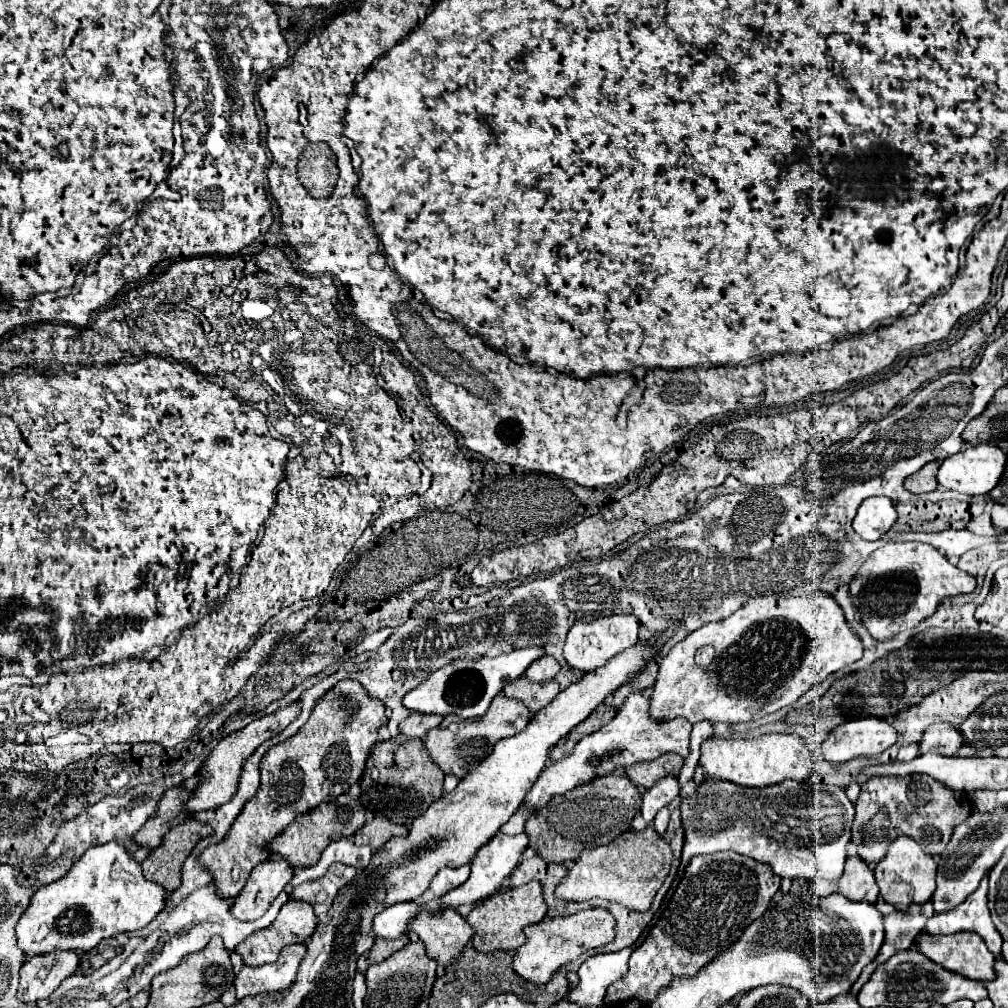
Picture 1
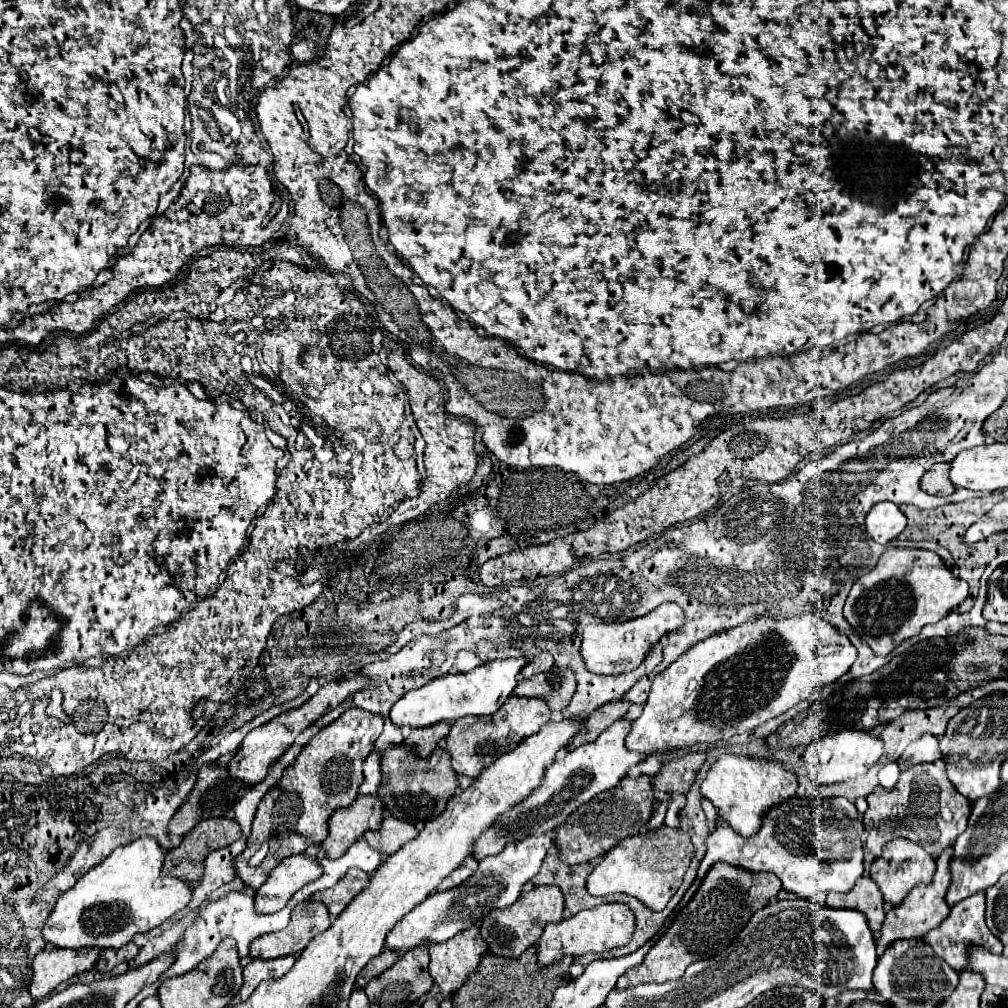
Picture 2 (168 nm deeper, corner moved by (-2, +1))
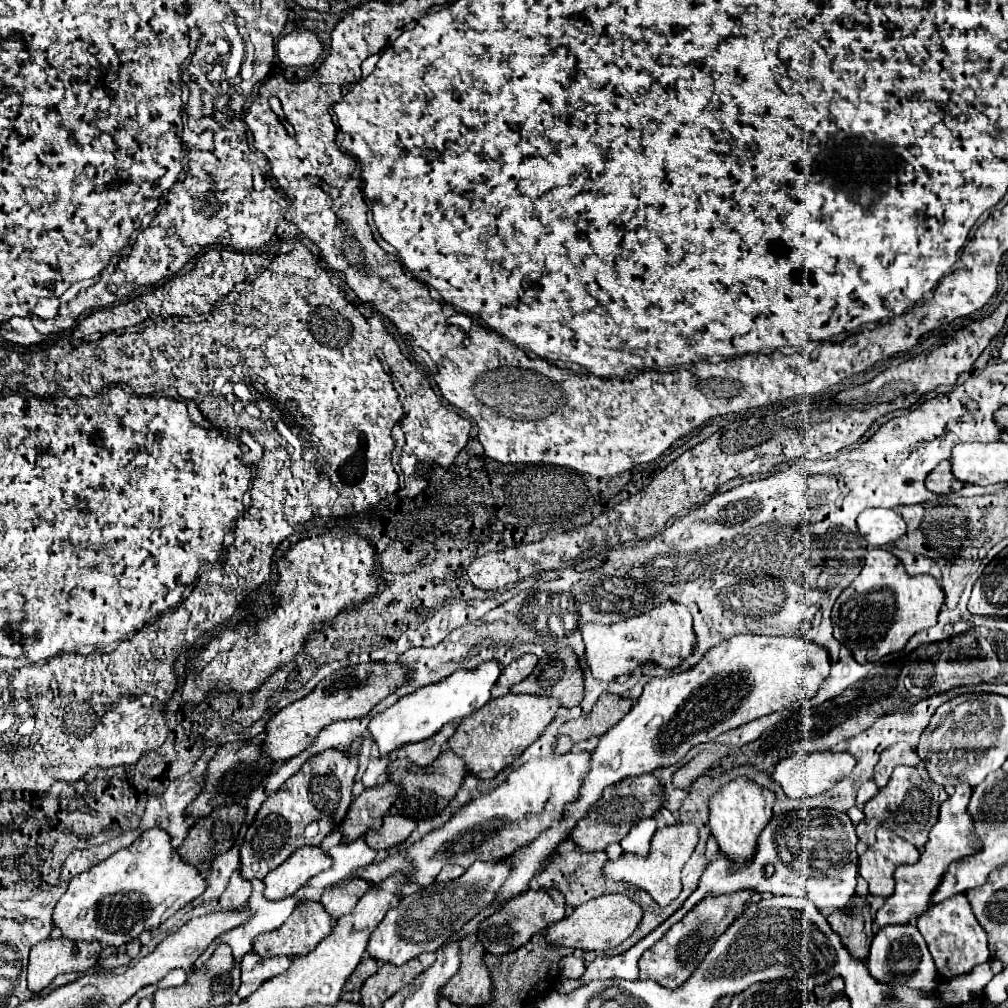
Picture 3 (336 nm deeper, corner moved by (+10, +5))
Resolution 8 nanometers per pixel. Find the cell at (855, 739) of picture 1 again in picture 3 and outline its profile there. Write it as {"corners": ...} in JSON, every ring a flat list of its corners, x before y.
{"corners":[[798,752,786,760,782,760,774,772,772,772,772,780,776,784,782,786,784,794,788,798,796,798,796,800,804,800,804,798,812,798,812,796,820,796,826,790,830,790,836,782,840,782,842,778,850,776,850,772,854,770,856,760,850,754,832,754,832,752,820,752,820,754,806,754,806,752]]}

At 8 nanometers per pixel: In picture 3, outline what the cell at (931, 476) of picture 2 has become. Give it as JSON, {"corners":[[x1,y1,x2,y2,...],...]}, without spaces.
{"corners":[[950,460,938,464,926,478,926,488,930,492,936,492,936,494,948,494,950,490,960,490,964,488,962,480,958,480,954,474,952,474,952,468,950,468]]}

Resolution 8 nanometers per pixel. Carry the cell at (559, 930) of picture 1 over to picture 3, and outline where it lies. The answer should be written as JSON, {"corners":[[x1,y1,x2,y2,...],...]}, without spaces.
{"corners":[[606,894,602,898,590,900,578,908,574,908,572,914,568,914,562,922,556,922,548,928,546,940,554,946,570,946,580,948,584,952,604,952,618,944,622,944,626,938,632,936,632,932,638,928,642,920,642,908,632,898,624,894]]}

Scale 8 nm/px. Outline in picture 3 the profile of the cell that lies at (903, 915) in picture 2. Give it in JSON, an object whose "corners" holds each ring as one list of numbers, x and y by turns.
{"corners":[[958,784,954,788,954,794,948,796,946,802,940,804,940,818,930,830,930,838,924,846,924,852,920,854,920,860,912,866,898,866,894,872,896,888,892,896,886,898,884,906,876,912,876,924,880,928,888,924,908,924,912,916,920,916,926,912,930,896,934,888,938,886,940,878,948,870,948,866,956,860,962,860,966,856,972,856,974,852,982,850,982,844,978,842,974,834,974,822,968,812,968,802,972,798,972,788,970,784]]}

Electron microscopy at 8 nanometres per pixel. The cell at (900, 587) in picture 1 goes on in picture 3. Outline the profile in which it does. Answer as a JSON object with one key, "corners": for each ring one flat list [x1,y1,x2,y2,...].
{"corners":[[874,548,866,554,866,562,858,578,852,582,856,598,838,598,832,608,834,638,846,646,856,662,876,662,886,654,902,652,908,640,938,622,944,592,938,582,928,576,906,576,902,562,888,550]]}

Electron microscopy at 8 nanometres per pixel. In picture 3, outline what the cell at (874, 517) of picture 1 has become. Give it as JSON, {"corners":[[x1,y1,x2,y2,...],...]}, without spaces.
{"corners":[[870,508,858,516,858,532,872,544,874,548,892,544,906,532,906,522,894,510]]}

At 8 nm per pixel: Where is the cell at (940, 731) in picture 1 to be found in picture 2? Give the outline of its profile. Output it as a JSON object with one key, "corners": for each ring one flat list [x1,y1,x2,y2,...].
{"corners":[[924,734,920,740,916,740,914,744,910,744,904,750,904,754,900,758,900,766,902,766,902,770,906,770,912,764,934,762,938,758,942,758,942,752,938,750,938,738,934,734]]}

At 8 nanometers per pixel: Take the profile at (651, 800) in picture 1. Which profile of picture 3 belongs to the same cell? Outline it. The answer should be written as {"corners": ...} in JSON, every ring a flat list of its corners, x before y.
{"corners":[[646,818,640,820,620,842,624,852,630,854,638,854,638,856,646,856,650,852,650,840,656,832,656,820,654,818]]}

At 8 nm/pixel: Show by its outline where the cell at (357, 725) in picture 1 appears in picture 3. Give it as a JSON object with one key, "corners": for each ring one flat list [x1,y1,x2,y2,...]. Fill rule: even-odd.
{"corners":[[326,750,310,758,298,774,294,774,262,804,256,820,246,832,246,842,240,852,240,874,246,880,262,880,294,850,302,846,320,846,320,842,346,818,352,804,352,784,356,772,358,760,340,754,338,750],[252,864,258,864,258,870,252,870]]}

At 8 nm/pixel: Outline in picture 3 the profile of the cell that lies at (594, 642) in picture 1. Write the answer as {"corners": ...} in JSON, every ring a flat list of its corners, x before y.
{"corners":[[664,602,648,614,618,622,618,624,586,624,582,628,586,644,586,660,596,680,610,682,622,674,632,674,634,668,650,662,662,668,680,666,696,650,696,634,692,628,692,614,686,606]]}

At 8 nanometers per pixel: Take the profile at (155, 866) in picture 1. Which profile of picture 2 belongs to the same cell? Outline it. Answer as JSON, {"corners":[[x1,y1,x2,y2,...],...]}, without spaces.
{"corners":[[202,820,202,824,196,824,186,836,182,836,180,846,166,852,162,872,178,880,198,882,204,870,202,862,206,854,210,850,218,850,222,846,232,844,236,838,240,838,240,834,240,826,234,820]]}

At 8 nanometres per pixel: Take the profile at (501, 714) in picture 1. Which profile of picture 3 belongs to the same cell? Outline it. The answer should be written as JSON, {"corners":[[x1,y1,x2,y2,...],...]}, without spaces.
{"corners":[[510,692,502,698,490,700,486,708,480,708,474,712,474,716,462,720,458,732,448,740,448,746,456,756,462,756,470,774,482,780,492,780,504,768,512,766,512,762,544,734,546,726,554,720,558,710,560,704,554,698]]}

